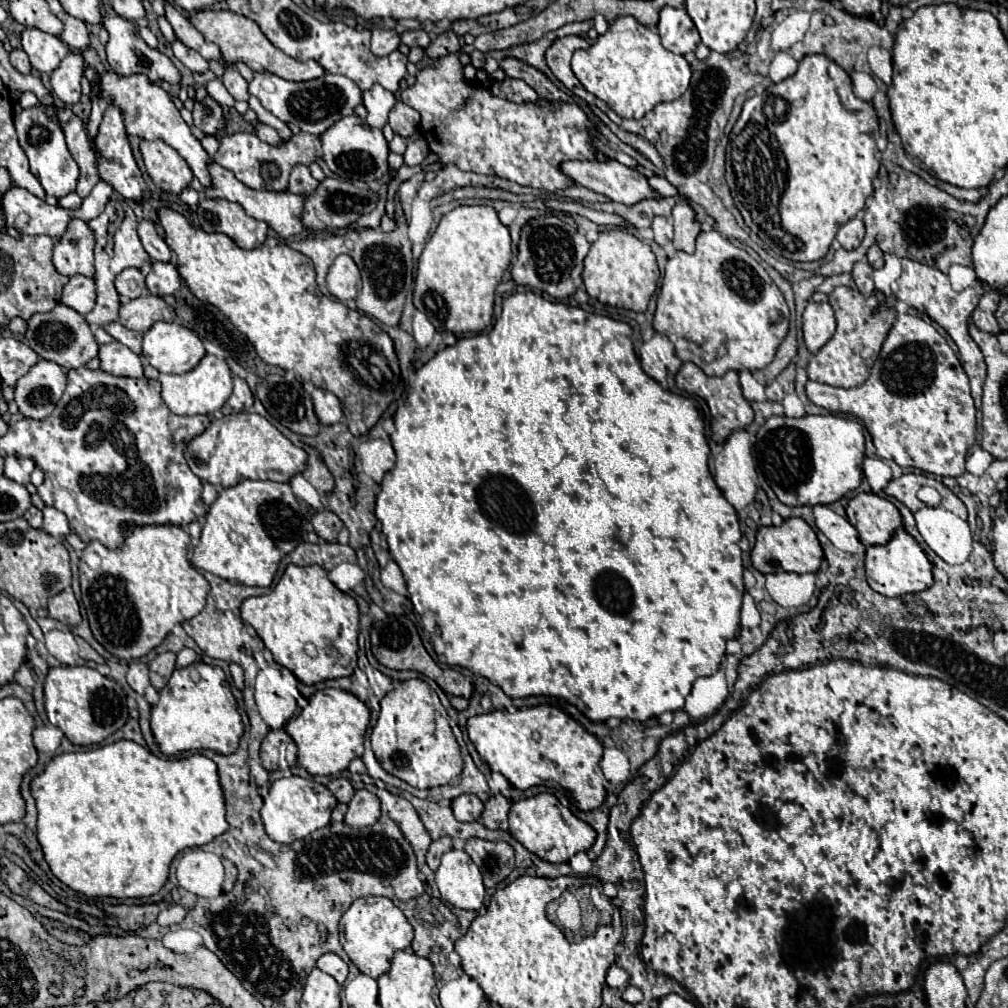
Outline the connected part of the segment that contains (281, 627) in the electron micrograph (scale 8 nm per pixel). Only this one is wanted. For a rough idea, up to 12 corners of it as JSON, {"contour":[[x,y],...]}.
{"contour":[[317,564],[241,604],[303,684],[351,676],[359,606]]}

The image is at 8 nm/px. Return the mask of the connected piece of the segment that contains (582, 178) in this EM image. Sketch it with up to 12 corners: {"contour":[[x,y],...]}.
{"contour":[[567,160],[561,172],[615,202],[657,196],[617,160]]}

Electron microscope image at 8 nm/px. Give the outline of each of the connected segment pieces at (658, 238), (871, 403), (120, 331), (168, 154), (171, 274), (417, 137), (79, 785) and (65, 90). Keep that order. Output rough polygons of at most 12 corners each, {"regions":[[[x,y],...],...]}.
{"regions":[[[655,216],[651,228],[659,246],[671,240],[669,218]],[[899,314],[869,378],[809,380],[879,458],[957,478],[977,432],[947,340]],[[119,322],[105,324],[117,342],[141,352],[141,332],[129,330]],[[141,140],[147,174],[179,194],[193,172],[163,140]],[[153,262],[145,284],[153,296],[179,290],[173,264]],[[421,132],[409,138],[407,166],[419,166],[429,154]],[[133,740],[31,782],[51,872],[159,892],[229,830],[217,764]],[[81,52],[51,72],[51,90],[63,104],[81,100]]]}

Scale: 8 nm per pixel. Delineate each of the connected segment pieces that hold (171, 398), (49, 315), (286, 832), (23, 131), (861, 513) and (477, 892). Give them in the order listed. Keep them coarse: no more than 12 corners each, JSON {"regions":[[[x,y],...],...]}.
{"regions":[[[205,354],[185,374],[159,374],[181,416],[219,410],[233,390],[225,360]],[[65,304],[27,320],[23,340],[65,370],[97,356],[87,320]],[[301,776],[271,784],[265,832],[291,844],[327,826],[337,800]],[[41,108],[15,118],[31,174],[55,198],[73,192],[79,166],[59,124]],[[857,494],[845,512],[865,546],[887,544],[901,526],[895,504]],[[465,850],[445,852],[435,880],[449,904],[483,906],[483,876]]]}

